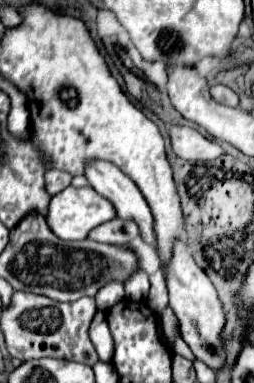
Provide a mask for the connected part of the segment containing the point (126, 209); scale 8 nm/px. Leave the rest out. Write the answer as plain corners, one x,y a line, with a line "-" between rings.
93,161
85,169
89,185
109,199
121,219
133,219
139,227
141,239
157,249
157,235
153,231
153,213
145,203
145,197
135,187
135,183
115,165
107,161

